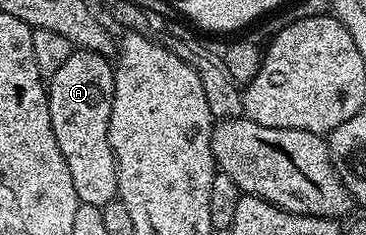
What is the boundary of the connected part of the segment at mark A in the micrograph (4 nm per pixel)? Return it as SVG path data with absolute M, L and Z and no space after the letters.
M76 49L66 59L66 63L50 76L46 88L48 106L50 107L50 123L54 127L54 139L66 159L66 167L70 167L70 179L74 179L74 191L82 205L98 205L117 200L118 171L116 156L110 147L110 111L114 95L114 65L103 53L95 53L89 49Z

